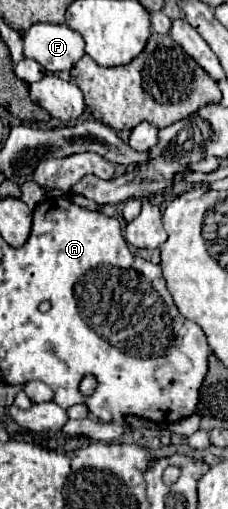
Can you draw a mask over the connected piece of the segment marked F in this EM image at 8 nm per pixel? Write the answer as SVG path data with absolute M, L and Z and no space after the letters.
M34 23L24 33L24 57L38 61L46 71L70 71L84 57L84 39L68 25Z

